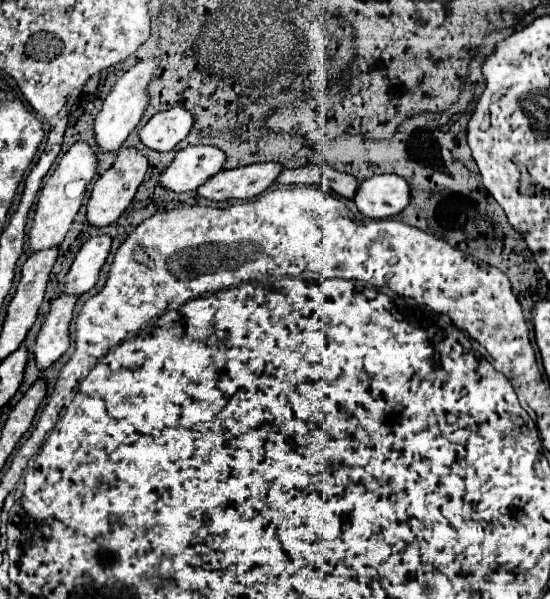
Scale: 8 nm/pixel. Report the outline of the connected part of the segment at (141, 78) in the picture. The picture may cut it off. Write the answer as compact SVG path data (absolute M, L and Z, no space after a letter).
M159 58L141 60L115 82L113 90L109 92L109 96L103 102L101 112L95 118L95 138L97 138L97 144L101 148L119 150L121 144L125 142L125 138L131 134L131 130L139 124L139 120L141 120L141 116L143 116L143 112L149 104L147 86L149 86L149 82L151 82L157 68L159 68Z

